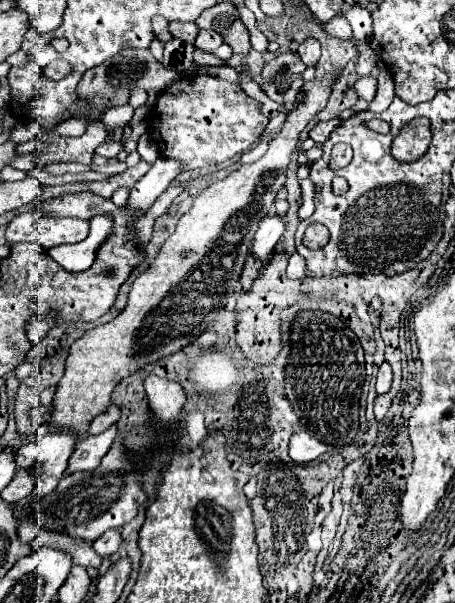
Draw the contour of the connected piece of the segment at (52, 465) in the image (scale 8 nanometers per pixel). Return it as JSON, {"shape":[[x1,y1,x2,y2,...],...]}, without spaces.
{"shape":[[49,432,43,436,39,446,39,458,31,470,35,476,35,492,37,496,47,496,57,488,63,472,67,470,67,460,75,450,77,438,69,432]]}

